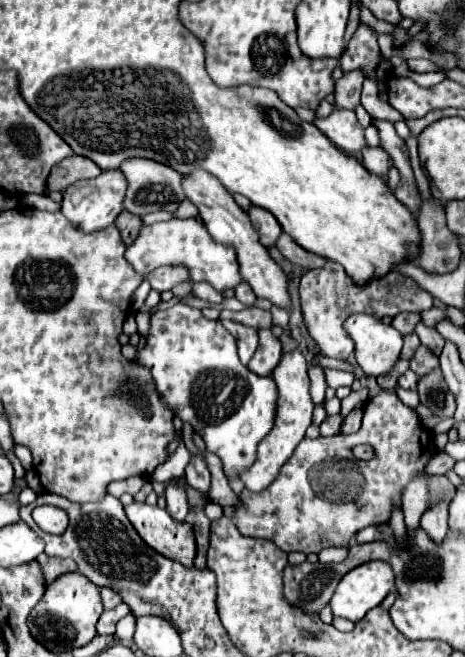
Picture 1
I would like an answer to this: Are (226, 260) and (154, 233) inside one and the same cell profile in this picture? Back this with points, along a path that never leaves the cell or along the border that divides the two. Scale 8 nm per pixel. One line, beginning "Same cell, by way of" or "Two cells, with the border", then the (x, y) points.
Same cell, by way of (204, 236)

